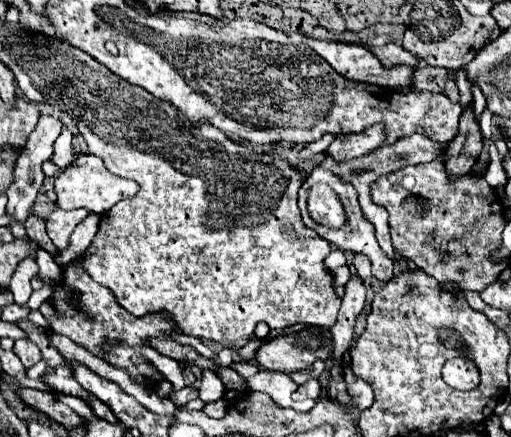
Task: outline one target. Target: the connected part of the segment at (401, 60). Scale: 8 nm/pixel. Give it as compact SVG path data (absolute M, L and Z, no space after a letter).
M387 43L383 45L383 49L377 49L377 47L371 47L371 51L379 57L379 61L385 65L385 67L395 67L395 65L417 65L419 61L407 53L401 45L397 43Z

